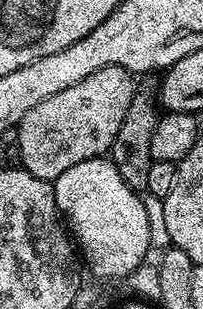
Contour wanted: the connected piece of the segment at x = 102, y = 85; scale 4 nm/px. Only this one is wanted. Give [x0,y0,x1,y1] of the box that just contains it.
[16,66,135,183]

